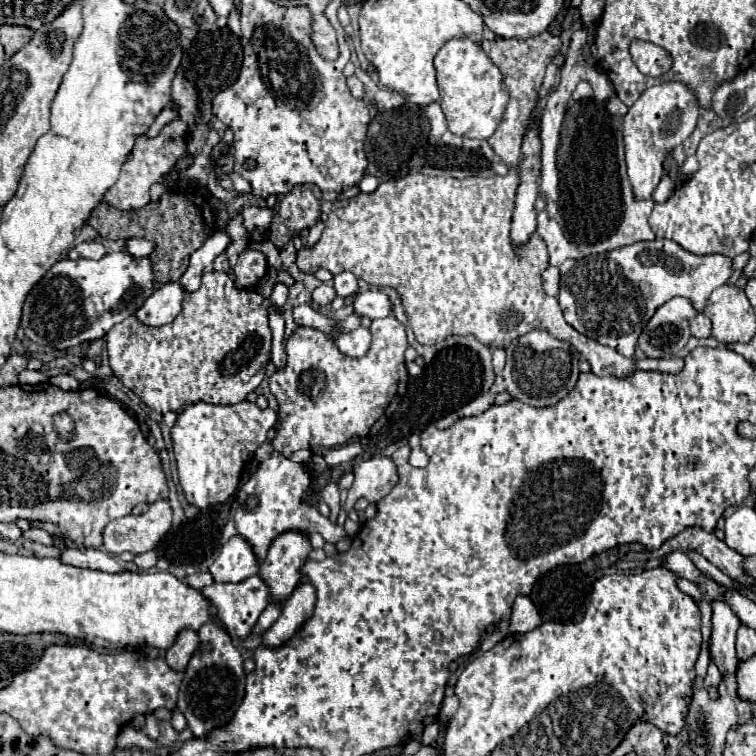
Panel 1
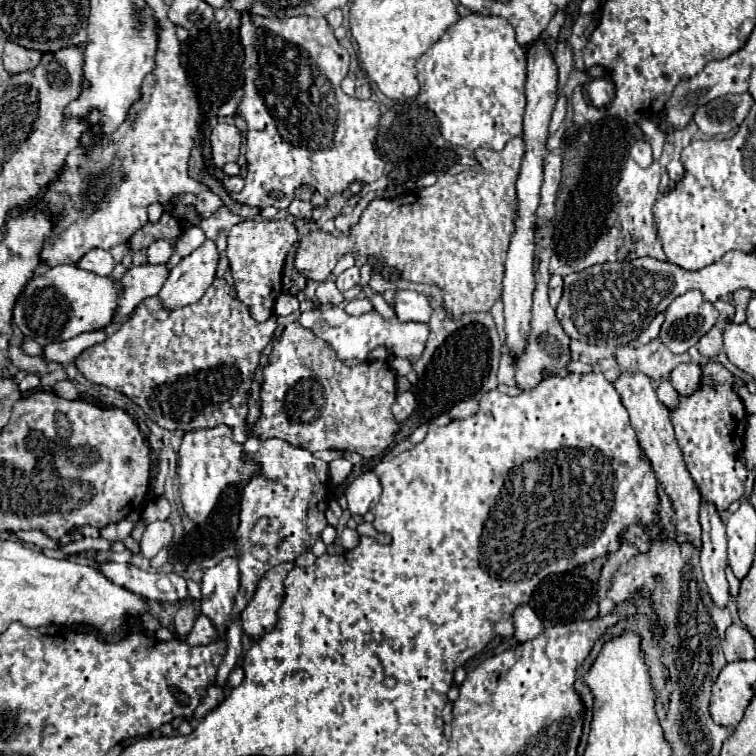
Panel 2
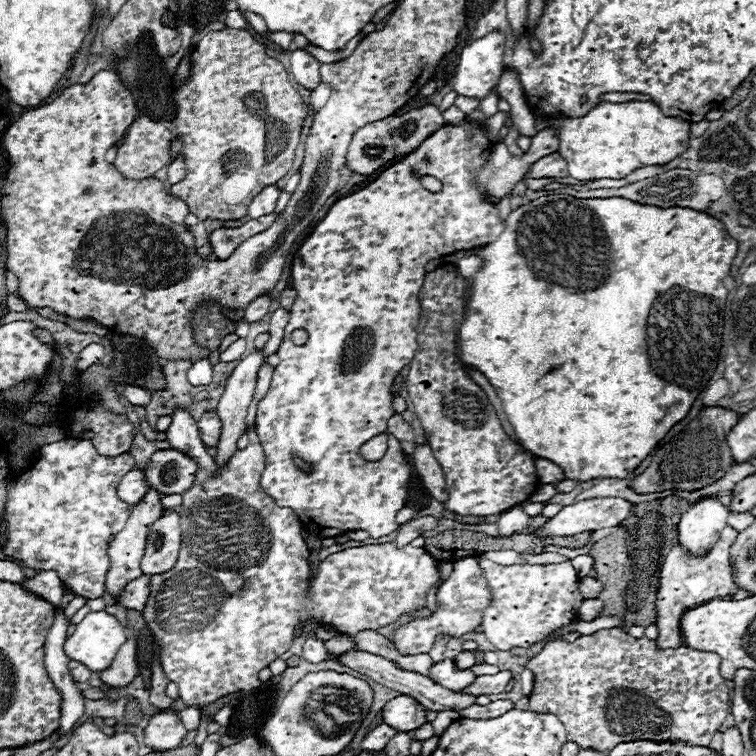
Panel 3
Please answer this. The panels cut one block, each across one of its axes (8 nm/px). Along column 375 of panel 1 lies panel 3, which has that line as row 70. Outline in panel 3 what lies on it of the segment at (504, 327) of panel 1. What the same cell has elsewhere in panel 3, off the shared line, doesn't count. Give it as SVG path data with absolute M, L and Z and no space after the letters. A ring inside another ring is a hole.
M224 28L224 30L220 30L220 32L210 32L210 34L206 34L206 36L198 42L198 46L192 50L190 58L192 58L190 78L188 78L188 80L176 90L176 94L174 94L174 100L176 100L176 104L178 104L176 120L174 120L174 122L154 122L154 120L150 120L150 118L146 118L146 116L140 116L138 120L134 120L132 126L128 128L128 134L124 136L124 140L122 140L120 146L118 146L118 156L116 156L114 164L116 164L116 168L118 168L124 176L128 176L128 178L136 178L136 180L138 180L138 178L154 176L164 164L168 164L168 162L174 160L174 158L168 154L168 150L170 150L170 140L178 134L178 136L182 136L182 140L184 140L184 148L182 148L182 154L180 154L180 156L184 158L184 162L186 162L188 168L186 168L186 178L184 178L182 182L178 182L178 184L172 186L172 194L178 196L178 198L182 198L182 200L190 206L190 212L198 216L198 220L208 220L208 218L216 218L216 220L238 220L238 218L246 216L248 202L252 202L250 196L256 196L264 186L276 184L280 178L284 178L284 176L290 172L290 168L292 168L292 158L294 158L294 150L296 150L296 144L298 144L298 140L300 140L300 130L302 130L304 118L306 118L306 114L308 114L308 106L306 106L304 100L298 96L298 92L292 88L292 84L290 84L290 80L288 80L288 72L284 70L284 66L280 66L278 60L270 58L270 56L266 54L266 46L264 46L262 42L258 42L248 30Z

